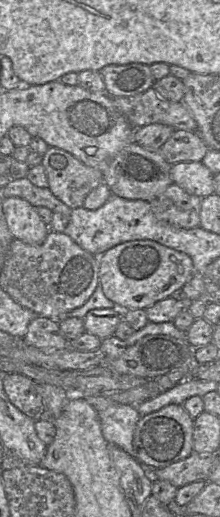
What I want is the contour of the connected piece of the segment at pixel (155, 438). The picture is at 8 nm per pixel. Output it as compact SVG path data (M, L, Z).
M168 404L142 415L133 434L135 459L146 469L159 469L187 458L193 451L193 421L181 404Z

